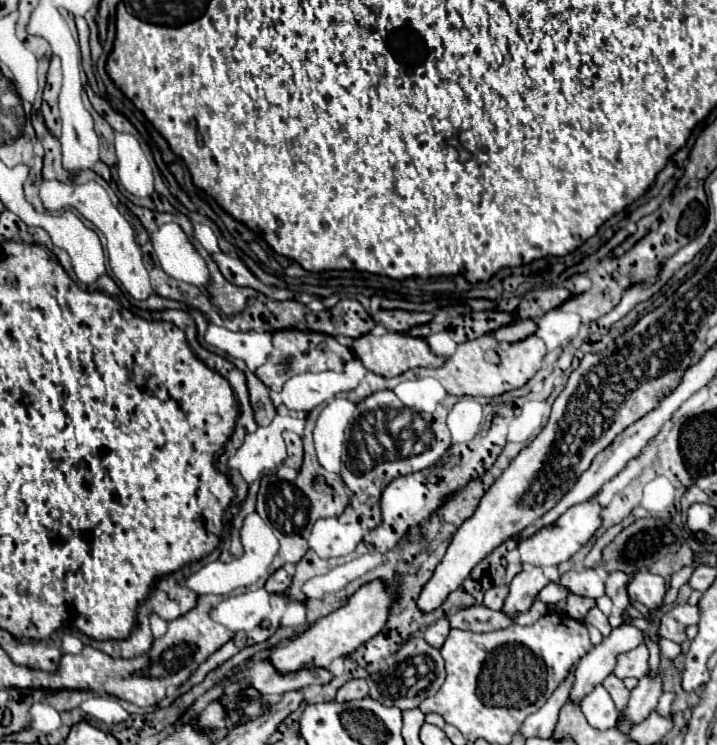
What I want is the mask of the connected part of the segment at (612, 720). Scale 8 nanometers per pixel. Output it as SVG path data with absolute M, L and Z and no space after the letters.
M596 685L584 697L580 701L580 707L582 707L588 723L596 729L610 729L618 721L618 713L616 713L616 707L612 703L612 697L602 685Z

